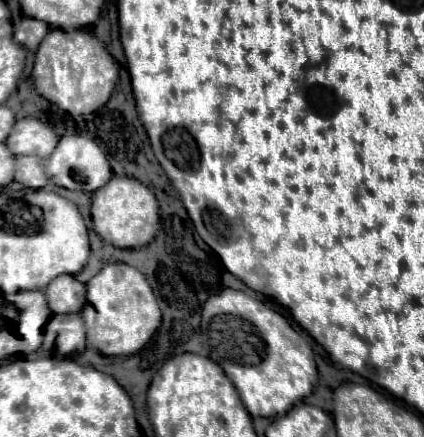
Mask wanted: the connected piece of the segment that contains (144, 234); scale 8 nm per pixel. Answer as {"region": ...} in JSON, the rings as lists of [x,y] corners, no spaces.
{"region":[[[114,175],[106,187],[100,187],[92,195],[92,223],[94,231],[114,247],[120,249],[136,249],[148,245],[158,231],[158,201],[154,193],[136,181],[134,177],[118,177]]]}

